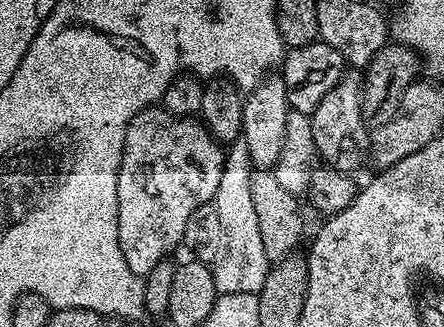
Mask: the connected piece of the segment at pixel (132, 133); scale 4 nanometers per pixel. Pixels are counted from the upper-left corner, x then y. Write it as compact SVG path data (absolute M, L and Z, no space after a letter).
M146 108L125 129L125 147L117 173L117 223L119 248L127 268L140 276L147 275L159 260L170 257L183 240L187 220L200 205L214 201L223 173L226 151L205 123L193 116L170 114L164 108Z

